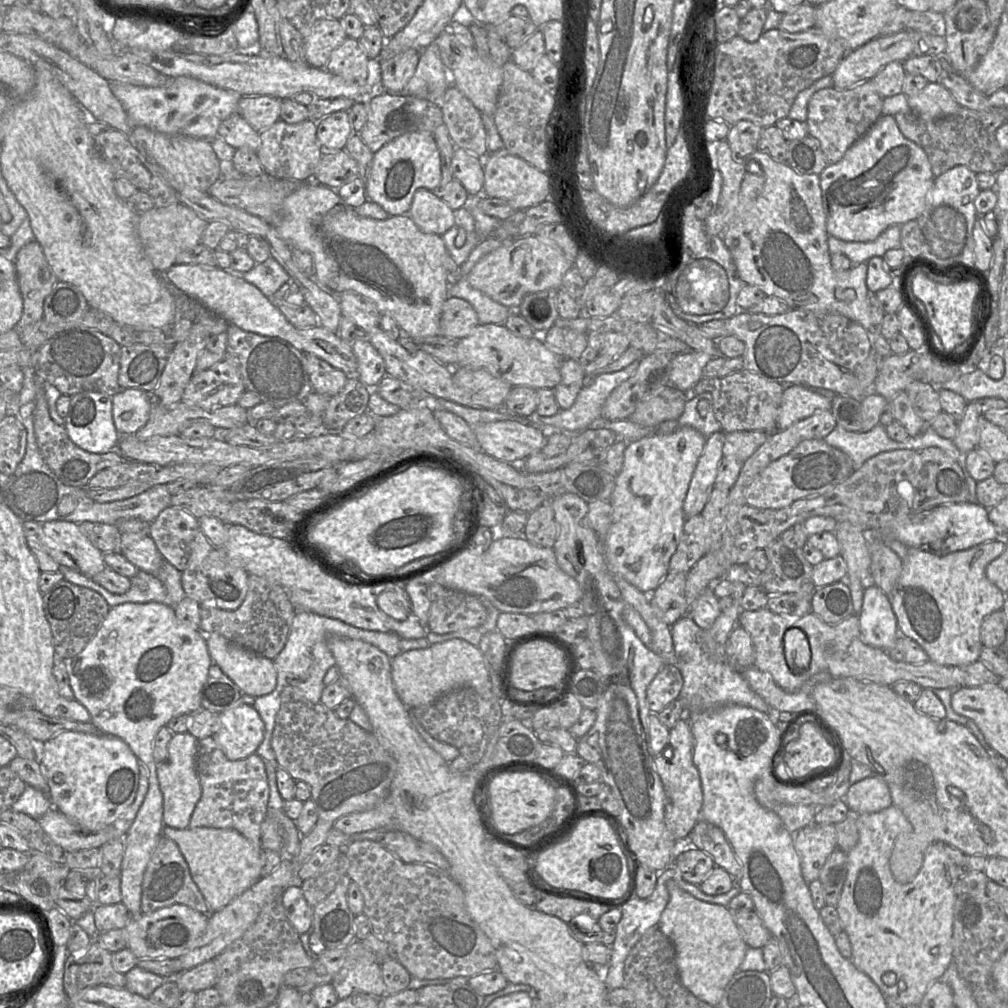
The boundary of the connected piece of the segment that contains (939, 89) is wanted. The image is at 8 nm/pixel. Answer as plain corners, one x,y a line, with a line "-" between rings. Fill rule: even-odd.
940,81
929,82
921,91
908,97
912,112
926,119
953,116
961,107

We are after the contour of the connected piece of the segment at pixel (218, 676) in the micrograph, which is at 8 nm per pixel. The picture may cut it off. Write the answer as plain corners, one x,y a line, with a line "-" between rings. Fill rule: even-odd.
212,664
201,692
201,707
209,712
222,713
243,703
243,691
221,670

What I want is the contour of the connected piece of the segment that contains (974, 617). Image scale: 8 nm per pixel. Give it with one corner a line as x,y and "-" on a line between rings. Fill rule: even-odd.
1003,539
967,550
935,555
909,549
889,600
900,635
919,644
929,661
946,666
965,666
979,661
983,645
980,629
984,618
1002,609
1006,594
986,576
986,567
1005,550

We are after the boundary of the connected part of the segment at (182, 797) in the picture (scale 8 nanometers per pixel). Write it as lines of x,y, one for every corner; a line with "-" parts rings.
188,732
175,733
168,743
167,751
167,760
156,763
157,779
163,796
163,823
175,829
189,828
191,815
202,795
196,772
198,739

